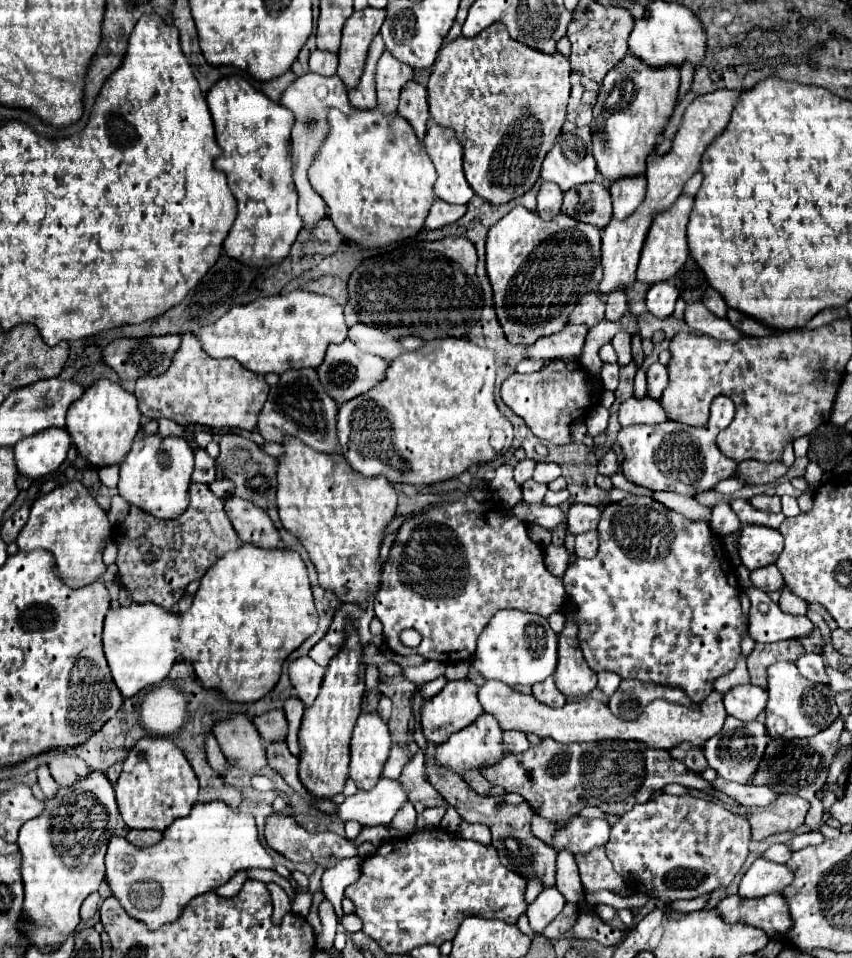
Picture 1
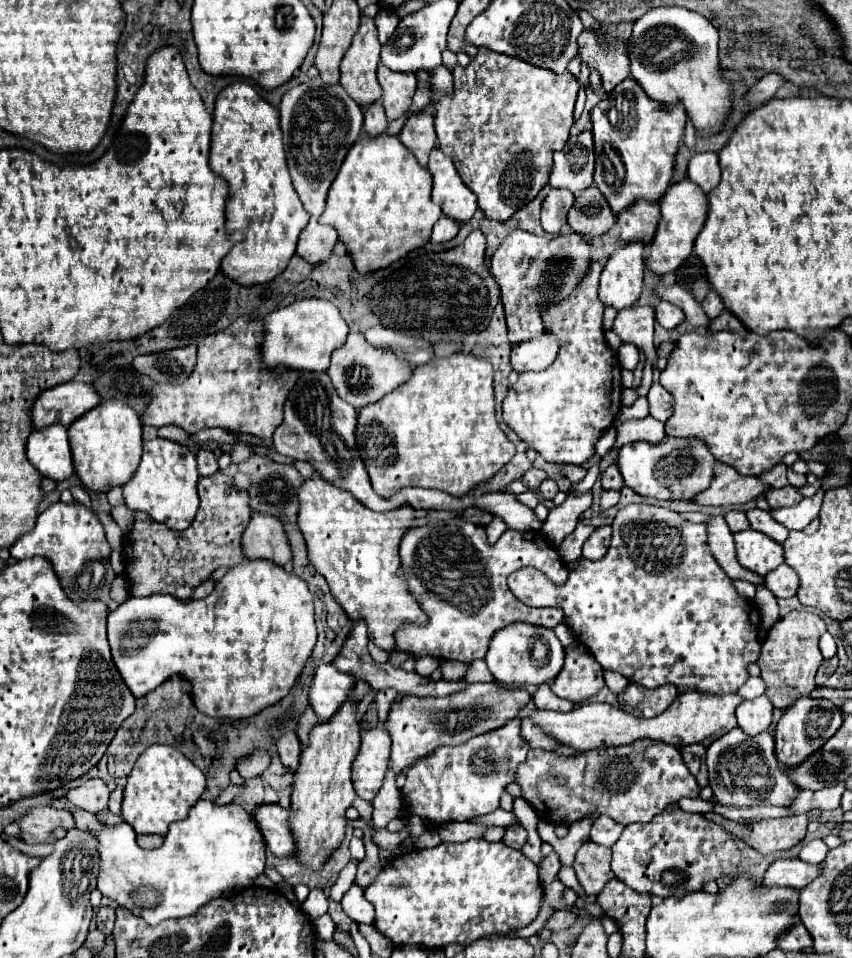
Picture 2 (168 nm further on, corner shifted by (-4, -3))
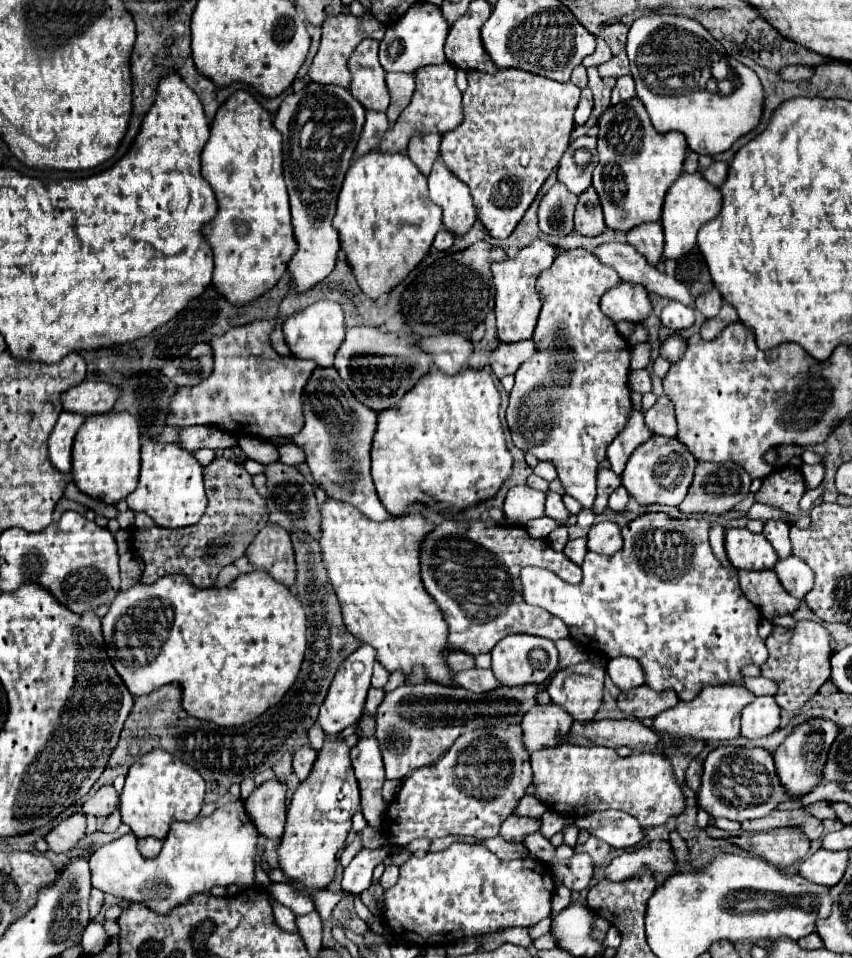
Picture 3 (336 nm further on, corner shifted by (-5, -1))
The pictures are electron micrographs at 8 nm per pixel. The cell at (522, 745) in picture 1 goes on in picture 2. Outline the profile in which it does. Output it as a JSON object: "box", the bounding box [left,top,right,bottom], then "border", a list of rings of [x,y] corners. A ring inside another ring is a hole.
{"box":[521,720,555,750],"border":[[[529,720],[525,724],[521,724],[521,734],[523,734],[523,740],[529,744],[529,748],[541,748],[541,750],[553,750],[555,748],[555,740],[551,740],[545,732],[541,732]]]}

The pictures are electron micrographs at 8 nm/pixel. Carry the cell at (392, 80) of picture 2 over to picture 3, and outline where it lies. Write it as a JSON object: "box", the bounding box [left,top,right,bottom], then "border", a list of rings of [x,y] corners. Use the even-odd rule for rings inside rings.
{"box":[386,74,414,122],"border":[[[386,74],[386,84],[390,90],[390,106],[386,110],[386,116],[390,122],[396,122],[400,112],[410,104],[412,92],[414,92],[414,76],[412,74]]]}

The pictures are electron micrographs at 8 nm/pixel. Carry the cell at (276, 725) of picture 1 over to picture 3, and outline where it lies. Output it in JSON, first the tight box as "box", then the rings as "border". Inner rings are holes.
{"box":[292,746,318,782],"border":[[[304,746],[304,748],[296,750],[292,766],[294,766],[294,774],[300,778],[300,782],[304,782],[308,778],[310,770],[312,770],[312,766],[316,762],[316,756],[318,756],[318,752],[314,748],[310,748],[310,746]]]}

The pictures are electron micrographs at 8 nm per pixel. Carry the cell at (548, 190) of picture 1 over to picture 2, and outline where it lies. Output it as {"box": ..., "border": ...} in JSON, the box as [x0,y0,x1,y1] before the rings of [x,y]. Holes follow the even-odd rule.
{"box":[541,190,575,234],"border":[[[551,190],[541,208],[541,226],[549,234],[559,234],[567,224],[567,212],[573,206],[575,196],[569,190]]]}

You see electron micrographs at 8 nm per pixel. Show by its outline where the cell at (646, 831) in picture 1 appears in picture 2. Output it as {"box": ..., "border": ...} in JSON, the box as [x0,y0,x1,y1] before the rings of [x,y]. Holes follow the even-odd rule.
{"box":[611,804,741,898],"border":[[[675,804],[657,814],[649,824],[627,824],[611,850],[615,878],[637,892],[659,898],[683,898],[685,894],[699,892],[707,882],[731,876],[741,866],[741,852],[731,832],[703,814],[685,812]]]}

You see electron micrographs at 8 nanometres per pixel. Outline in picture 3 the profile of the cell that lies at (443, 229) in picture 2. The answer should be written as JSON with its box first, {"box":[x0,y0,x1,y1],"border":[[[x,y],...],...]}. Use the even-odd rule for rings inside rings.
{"box":[432,228,454,250],"border":[[[442,228],[442,230],[436,234],[436,238],[434,238],[434,244],[432,244],[432,246],[434,246],[436,250],[448,250],[448,248],[452,246],[452,242],[454,242],[454,236],[452,236],[448,230],[444,230],[444,228]]]}

